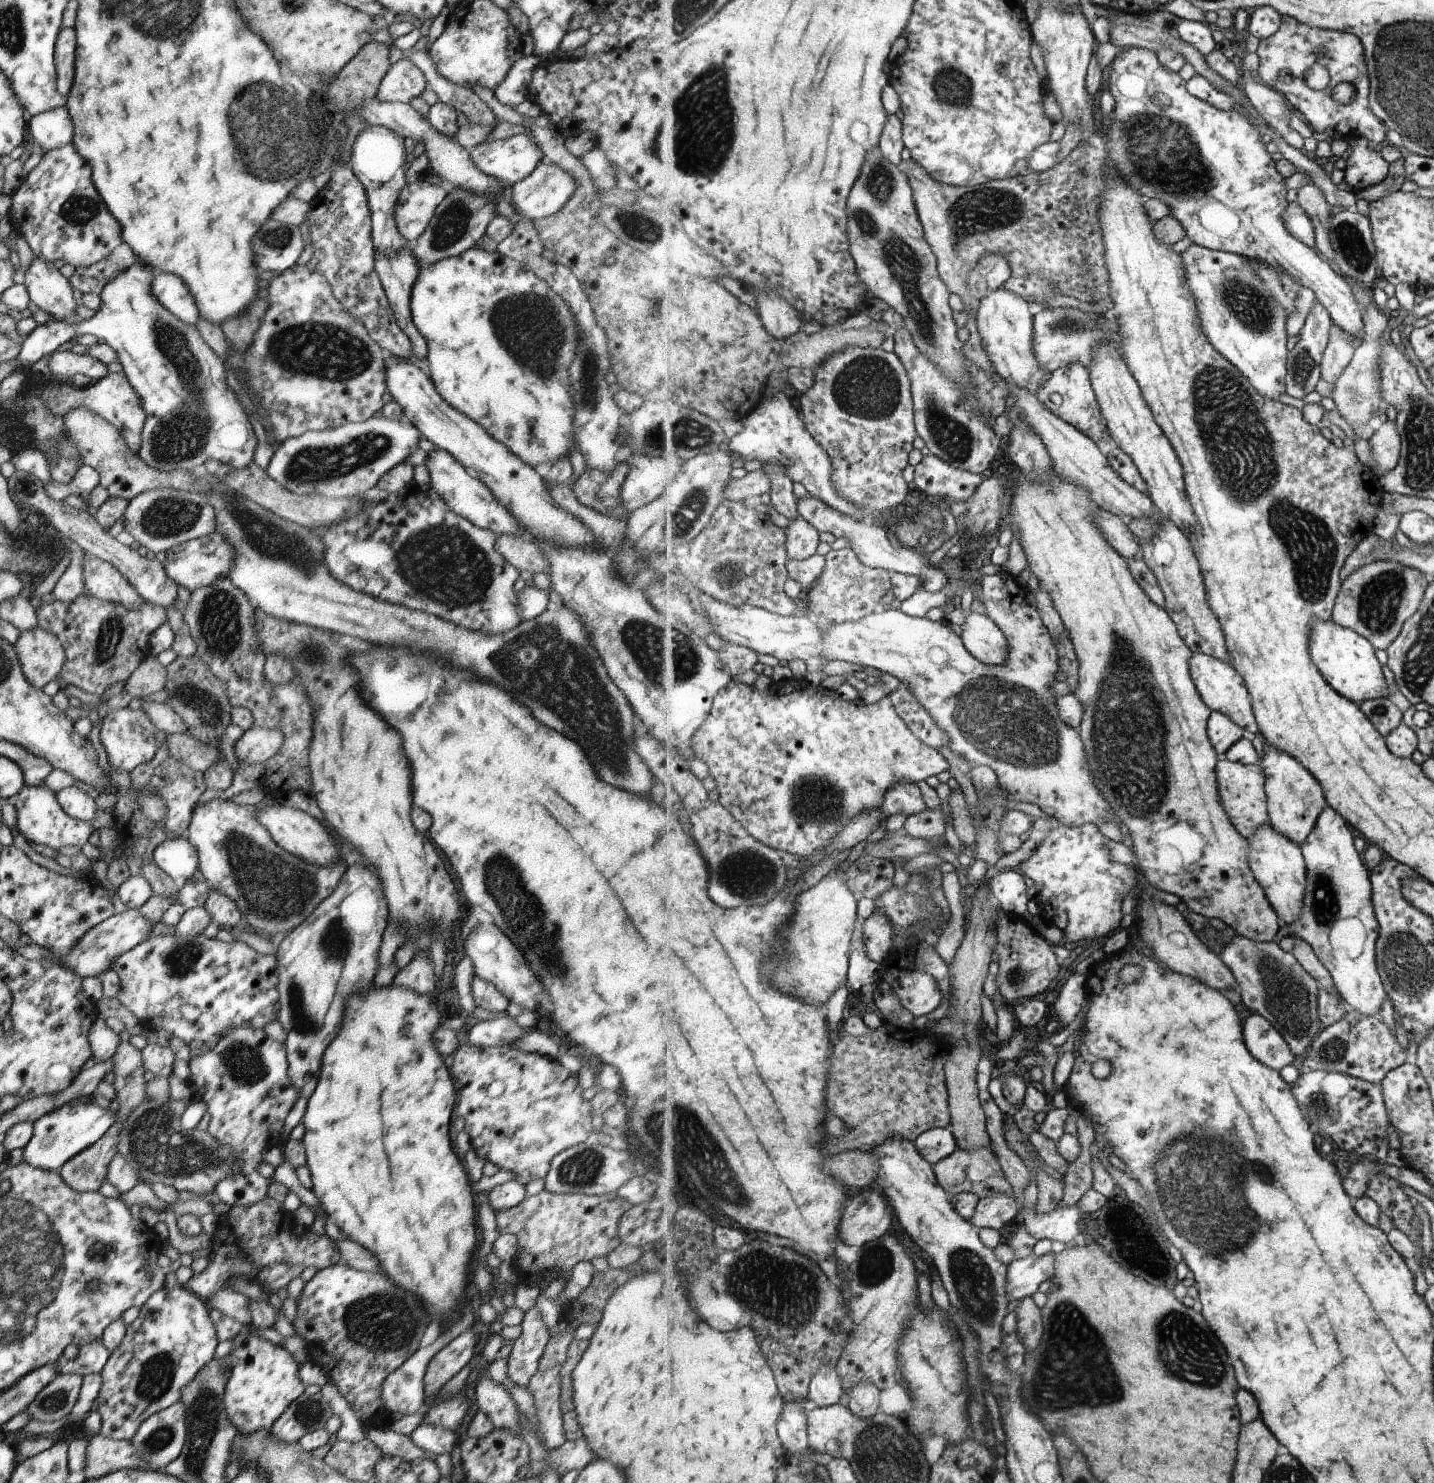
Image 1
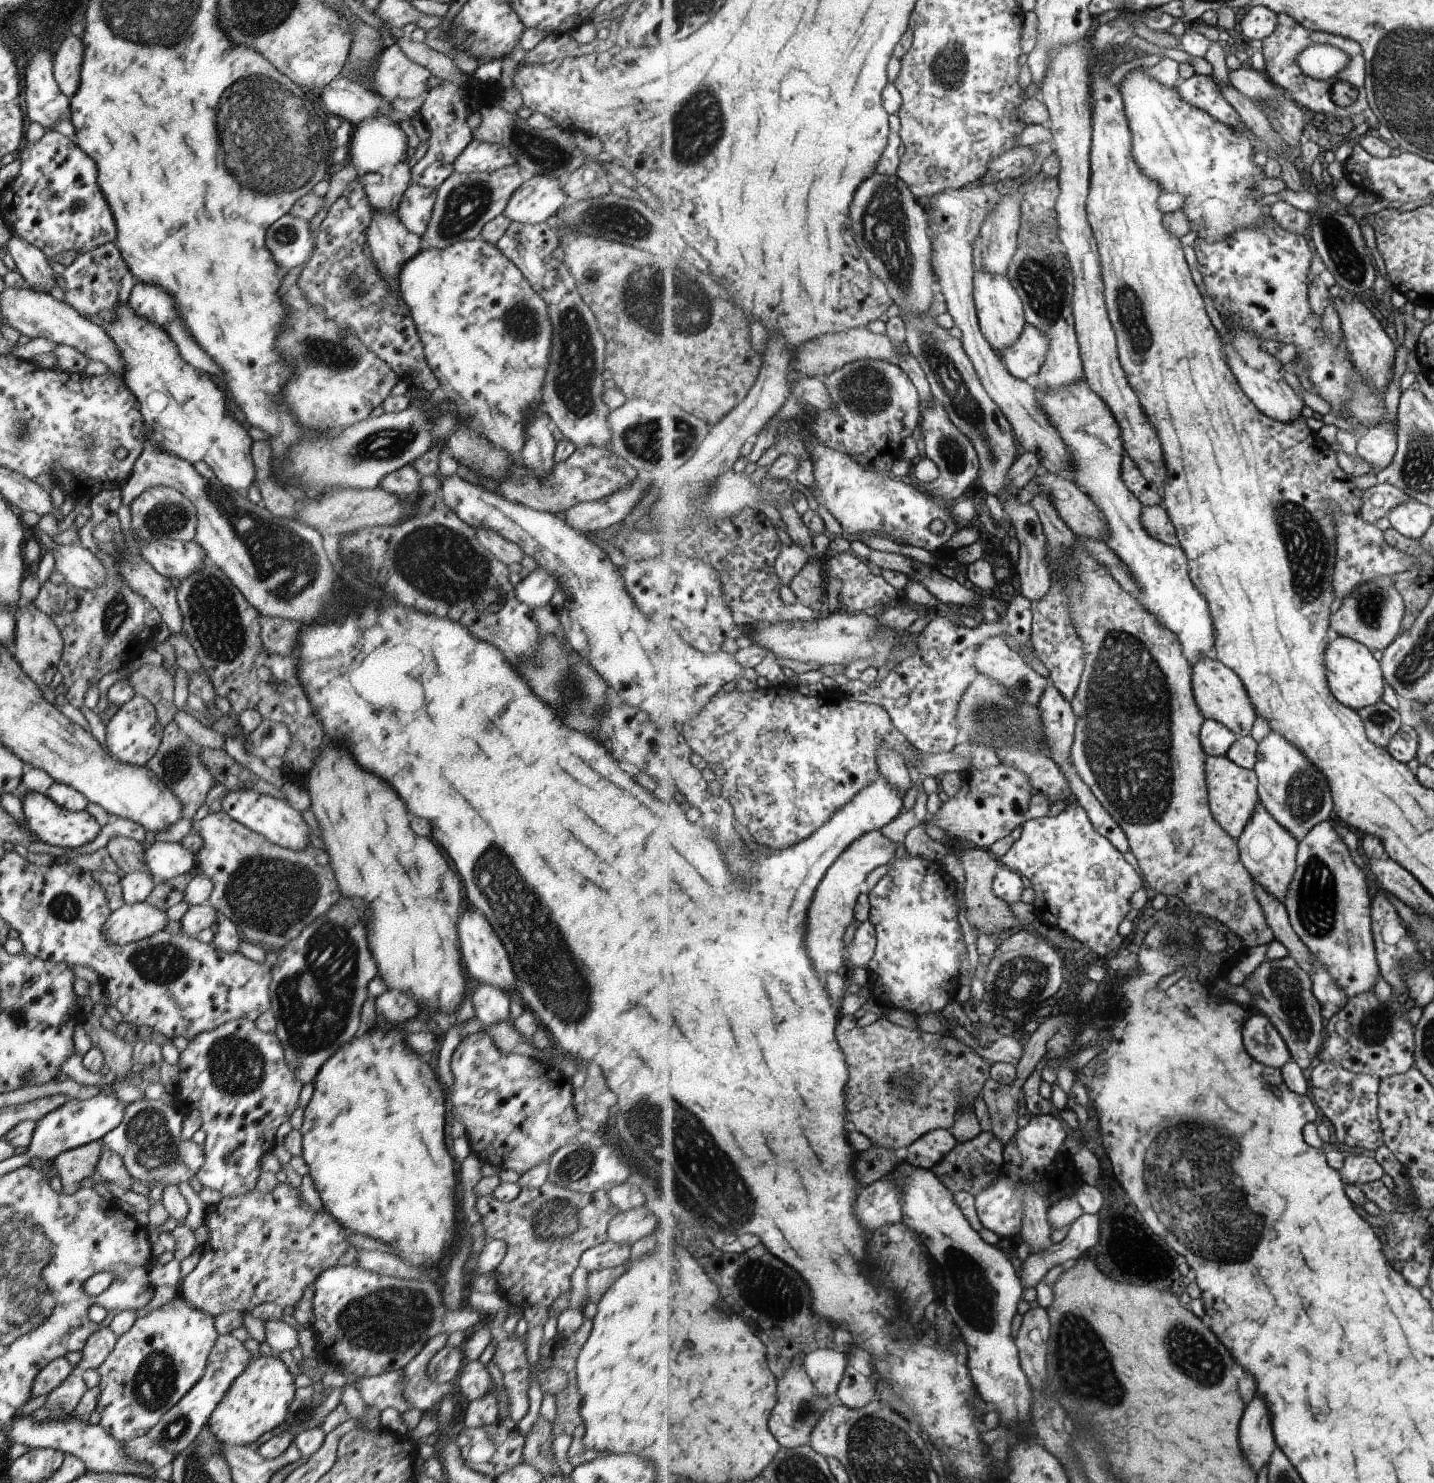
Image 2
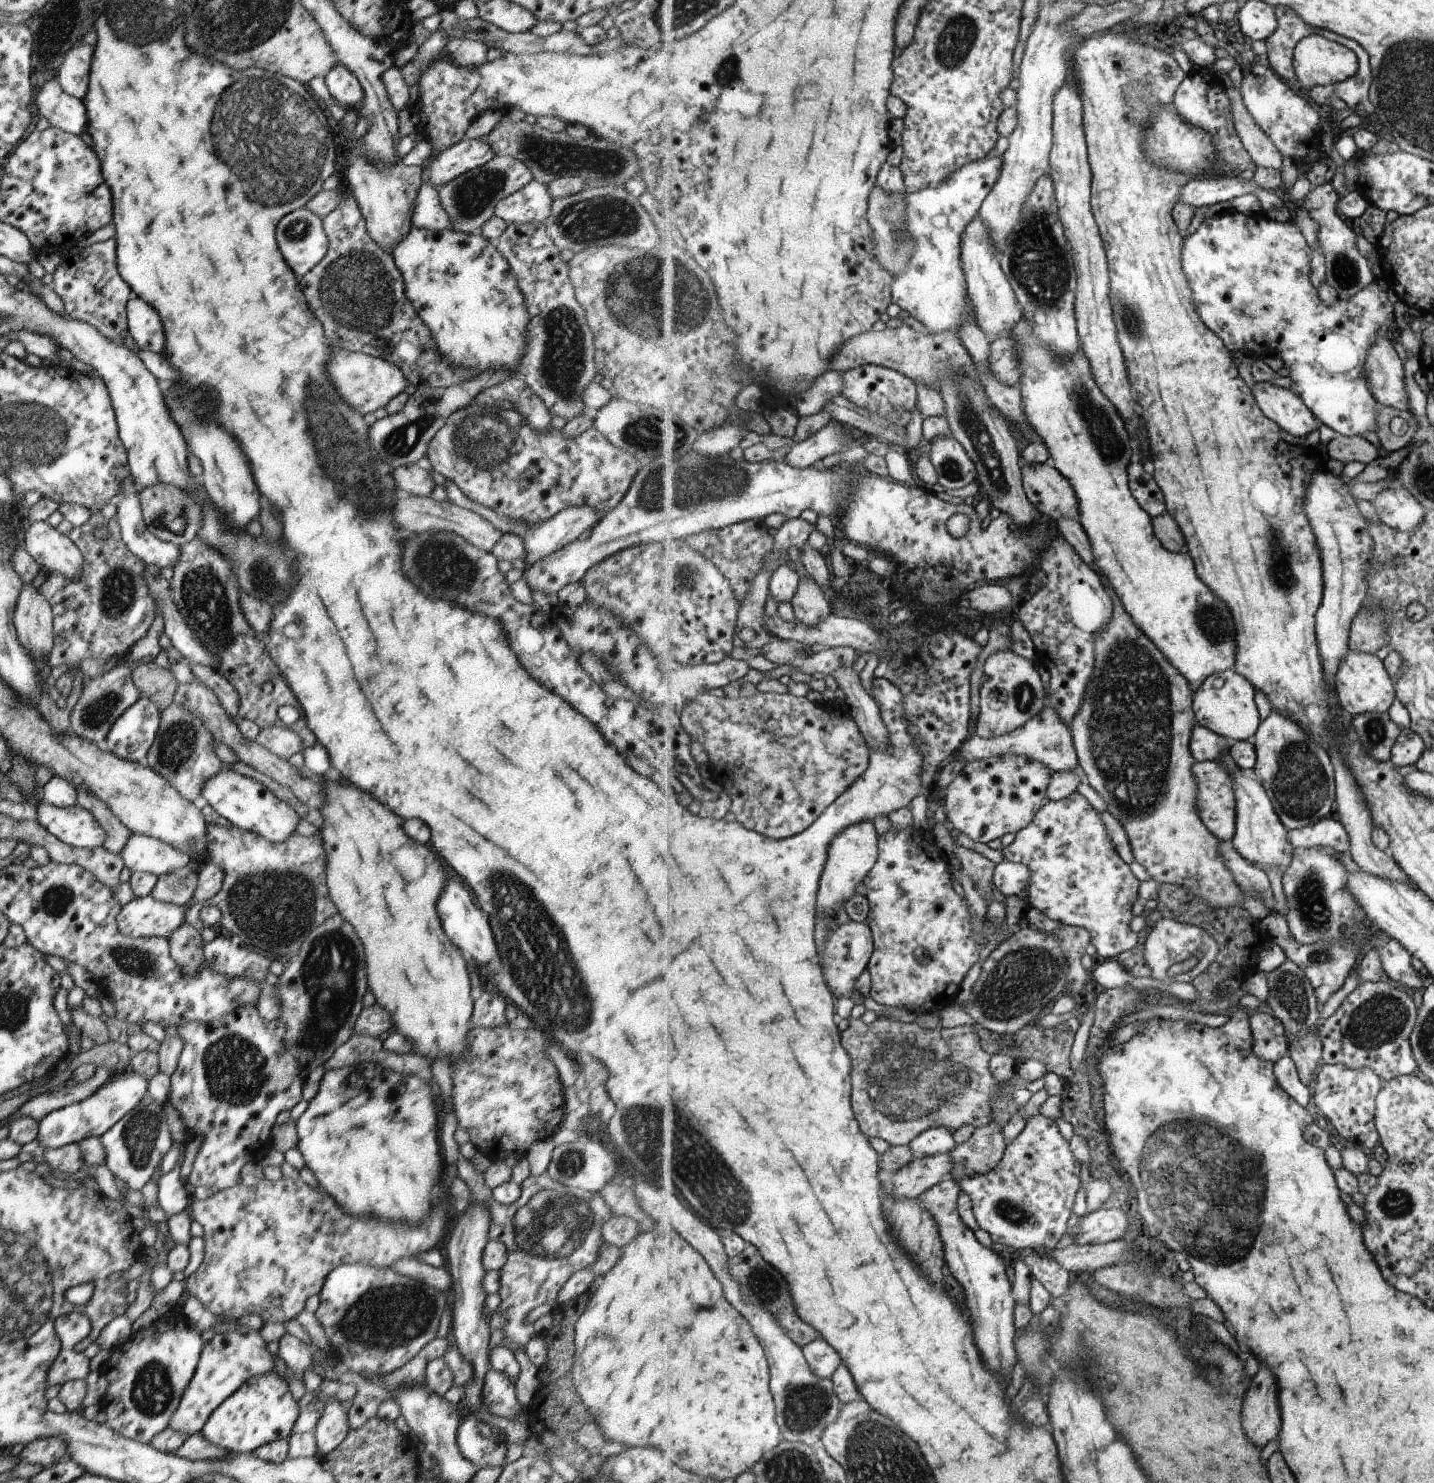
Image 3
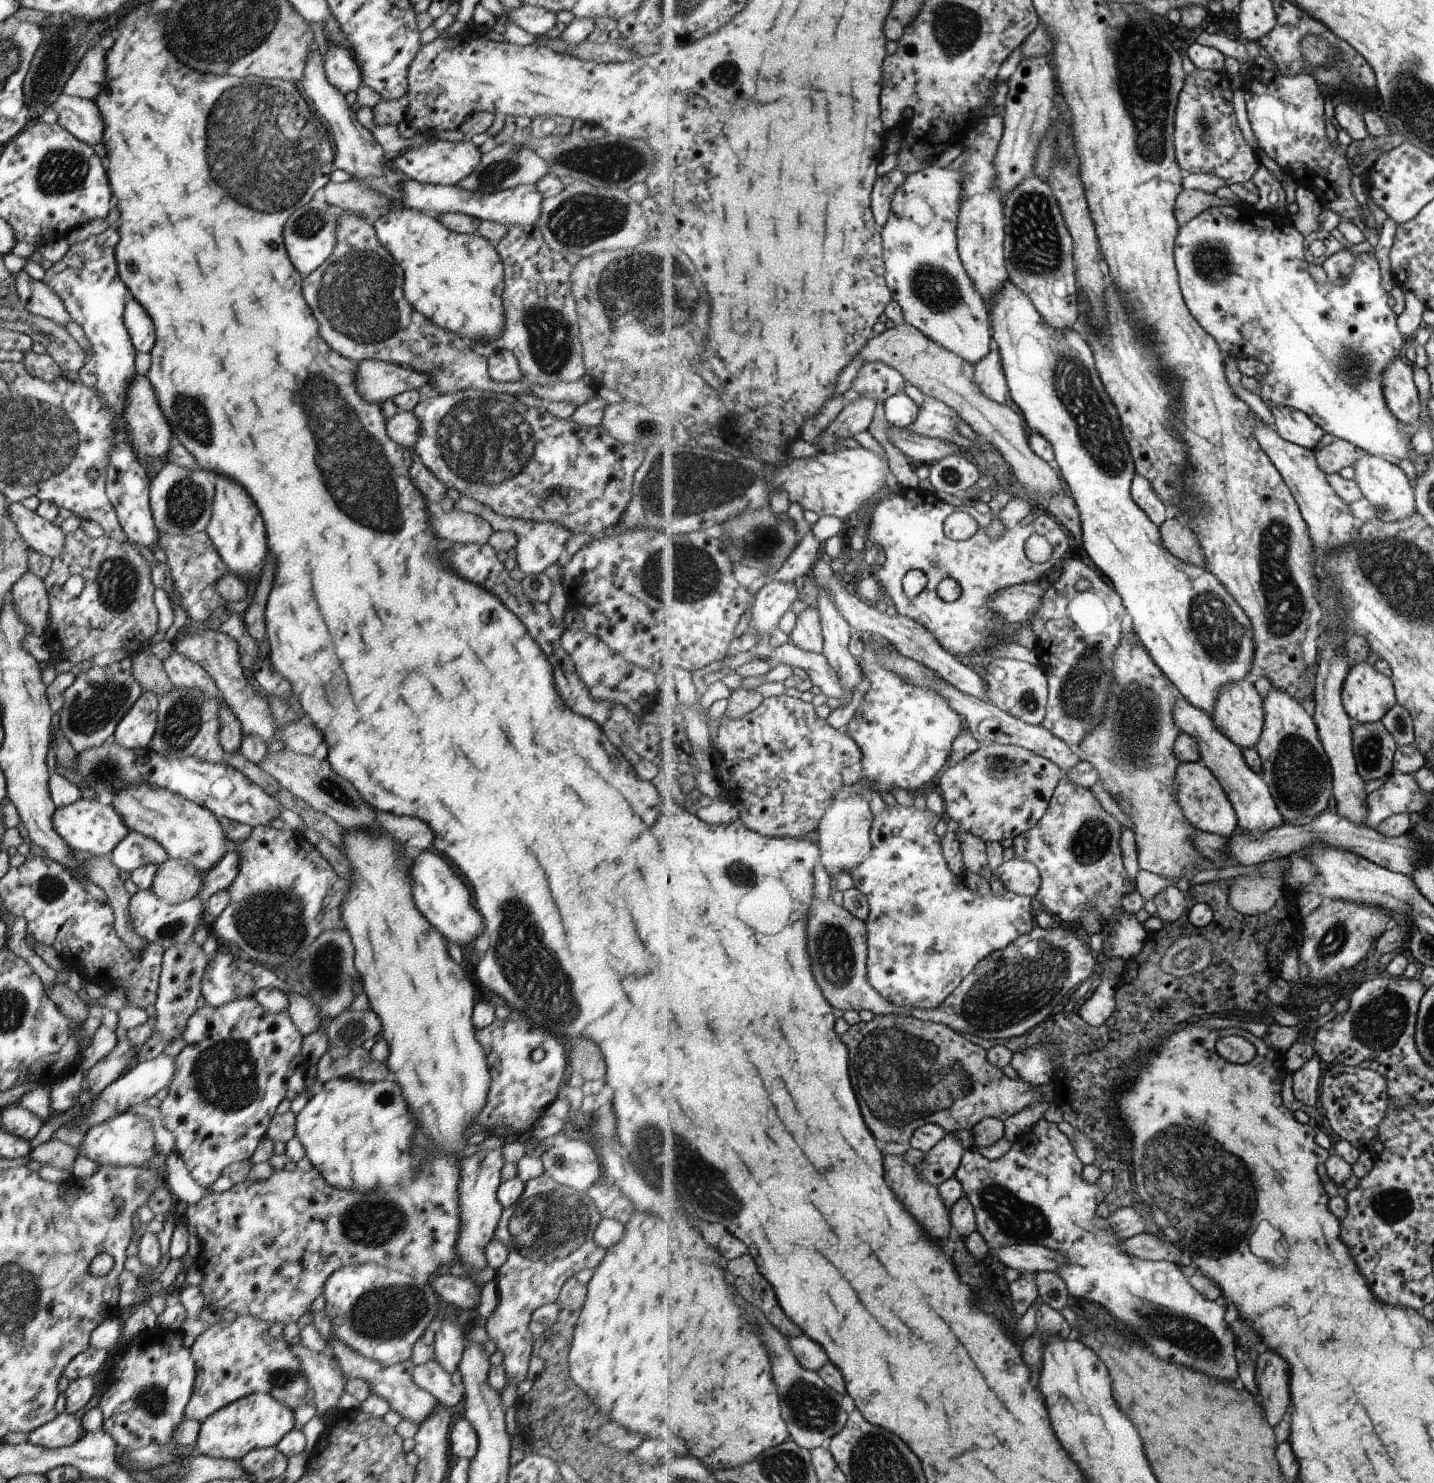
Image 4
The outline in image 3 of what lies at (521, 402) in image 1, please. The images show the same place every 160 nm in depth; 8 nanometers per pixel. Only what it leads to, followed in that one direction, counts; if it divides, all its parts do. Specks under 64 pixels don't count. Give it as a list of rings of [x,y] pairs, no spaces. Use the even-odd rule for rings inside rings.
[[[410,227],[407,236],[404,236],[403,240],[400,240],[390,250],[390,255],[394,265],[400,272],[404,286],[404,295],[407,297],[408,302],[411,303],[416,315],[423,321],[423,324],[430,332],[431,338],[435,341],[437,352],[451,369],[464,367],[477,374],[487,371],[506,371],[511,373],[511,376],[517,375],[518,364],[527,348],[526,332],[529,315],[522,292],[519,290],[515,277],[511,274],[508,262],[497,252],[494,242],[484,239],[479,233],[468,235],[467,233],[460,233],[451,229],[432,231]]]

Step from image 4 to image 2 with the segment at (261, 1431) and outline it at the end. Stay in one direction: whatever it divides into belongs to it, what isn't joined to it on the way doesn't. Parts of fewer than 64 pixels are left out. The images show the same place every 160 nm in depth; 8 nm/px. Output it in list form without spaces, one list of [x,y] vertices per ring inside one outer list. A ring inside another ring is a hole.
[[[260,1354],[252,1358],[211,1411],[207,1426],[223,1445],[243,1446],[255,1442],[261,1434],[275,1430],[284,1422],[296,1391],[293,1380],[287,1366],[276,1355]]]

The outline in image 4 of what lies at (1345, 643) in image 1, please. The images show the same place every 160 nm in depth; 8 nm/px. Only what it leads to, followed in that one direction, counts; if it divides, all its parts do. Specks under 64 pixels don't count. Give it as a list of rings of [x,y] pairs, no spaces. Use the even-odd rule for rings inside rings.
[[[1363,661],[1350,668],[1342,701],[1357,723],[1382,721],[1398,703],[1396,685],[1392,677],[1381,672],[1375,664]]]

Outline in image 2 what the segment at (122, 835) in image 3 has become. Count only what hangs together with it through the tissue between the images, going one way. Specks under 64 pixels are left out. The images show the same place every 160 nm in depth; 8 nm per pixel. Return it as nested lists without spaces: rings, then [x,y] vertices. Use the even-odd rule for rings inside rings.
[[[118,835],[110,839],[104,847],[113,862],[123,872],[148,872],[148,868],[144,864],[144,848],[140,845],[140,842]]]

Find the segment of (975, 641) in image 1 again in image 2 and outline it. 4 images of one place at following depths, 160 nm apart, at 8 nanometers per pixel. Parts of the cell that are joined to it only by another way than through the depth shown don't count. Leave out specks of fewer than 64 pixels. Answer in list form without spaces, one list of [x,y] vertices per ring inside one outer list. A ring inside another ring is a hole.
[[[999,635],[989,638],[986,643],[983,643],[976,658],[976,667],[979,672],[995,677],[1000,680],[1010,690],[1010,695],[1017,699],[1020,703],[1036,704],[1039,706],[1047,687],[1053,682],[1050,678],[1044,678],[1041,674],[1037,674],[1028,662],[1024,660],[1019,651],[1011,650],[1009,644],[1005,642],[1003,637]]]

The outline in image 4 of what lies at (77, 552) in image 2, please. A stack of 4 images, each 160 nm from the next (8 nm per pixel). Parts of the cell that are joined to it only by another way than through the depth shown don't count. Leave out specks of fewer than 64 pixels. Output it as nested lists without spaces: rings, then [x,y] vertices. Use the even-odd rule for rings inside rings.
[[[20,502],[10,503],[7,512],[29,550],[52,559],[60,556],[64,535],[58,526],[39,517],[35,511],[24,508]]]

